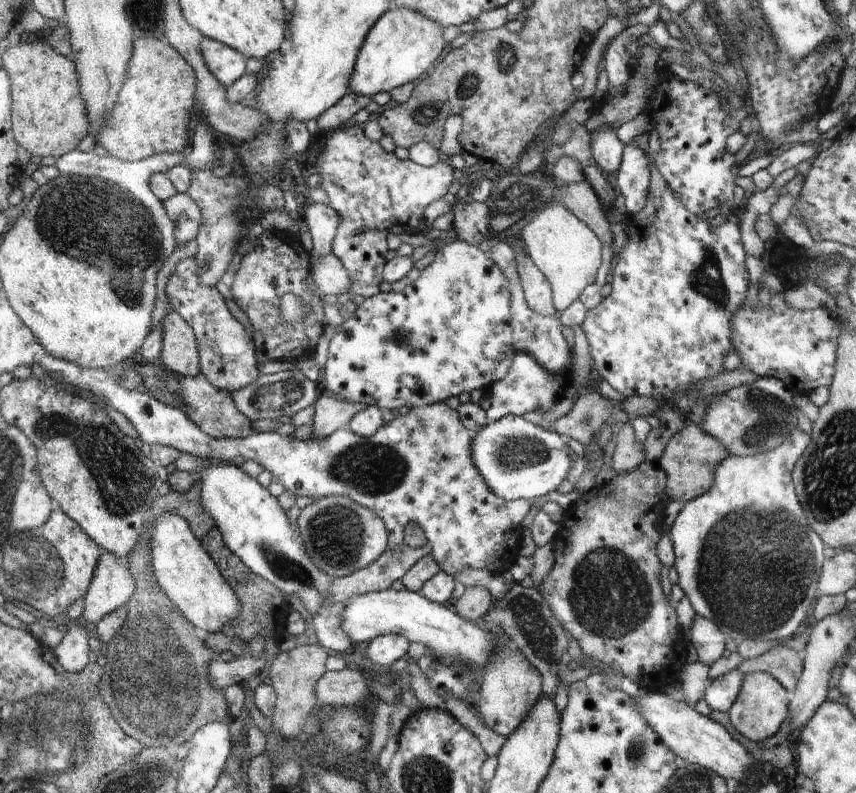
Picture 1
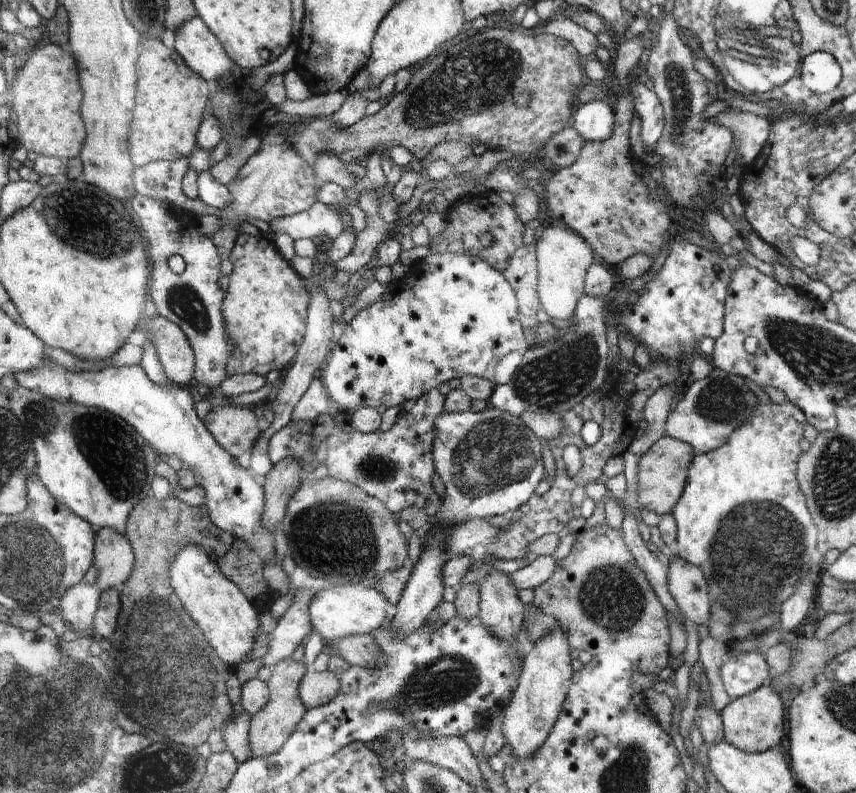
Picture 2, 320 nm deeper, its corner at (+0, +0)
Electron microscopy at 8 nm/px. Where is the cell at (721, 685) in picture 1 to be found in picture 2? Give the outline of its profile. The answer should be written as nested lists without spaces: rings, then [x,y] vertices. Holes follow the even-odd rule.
[[[756,651],[728,657],[718,674],[724,686],[723,692],[730,700],[750,694],[762,684],[772,681],[765,657]]]

